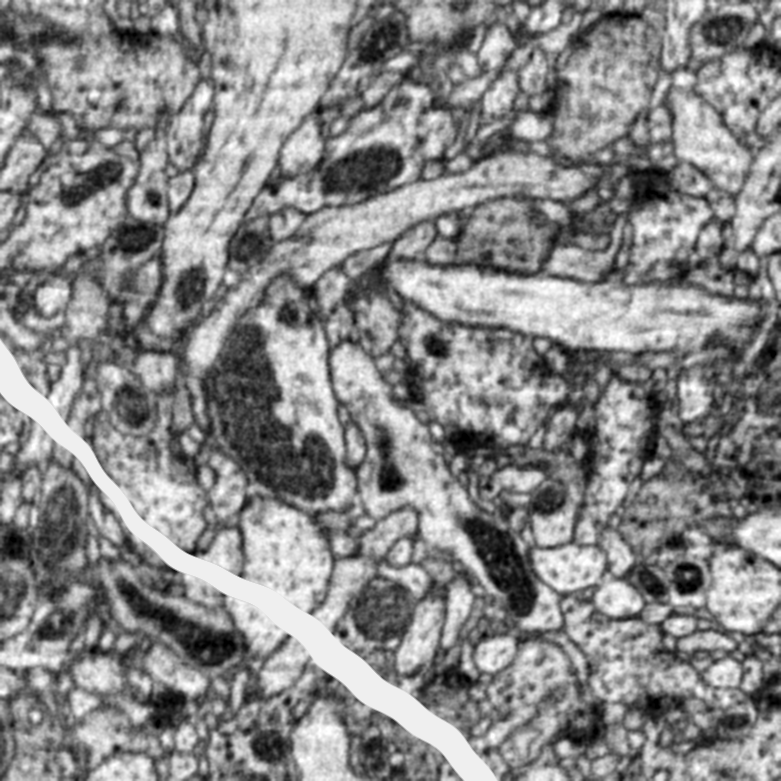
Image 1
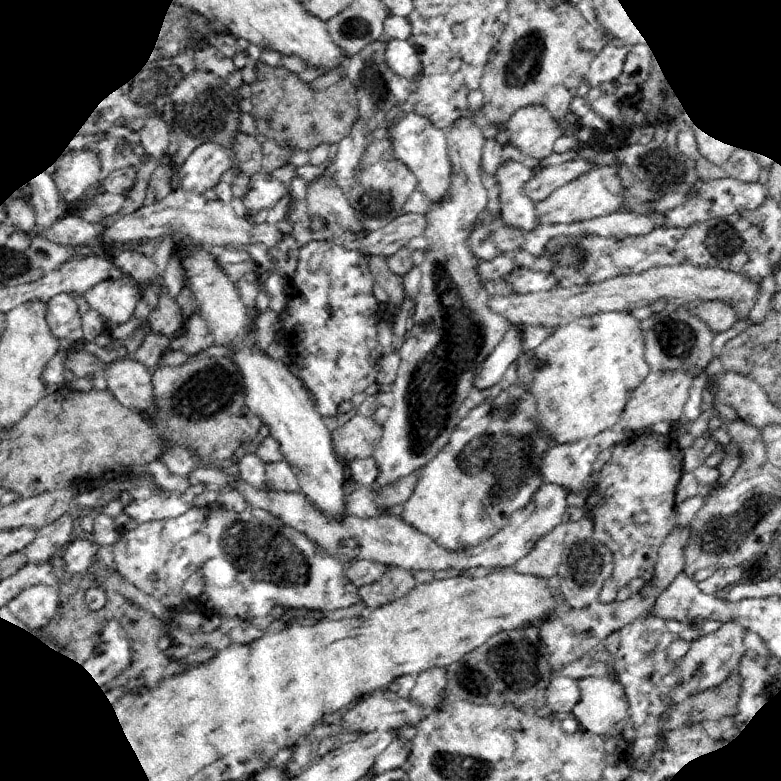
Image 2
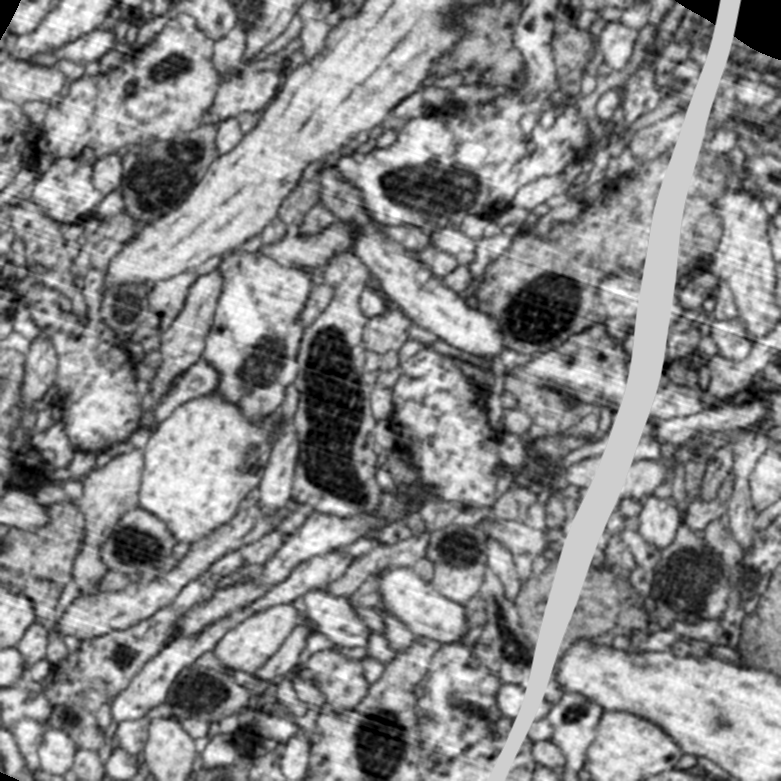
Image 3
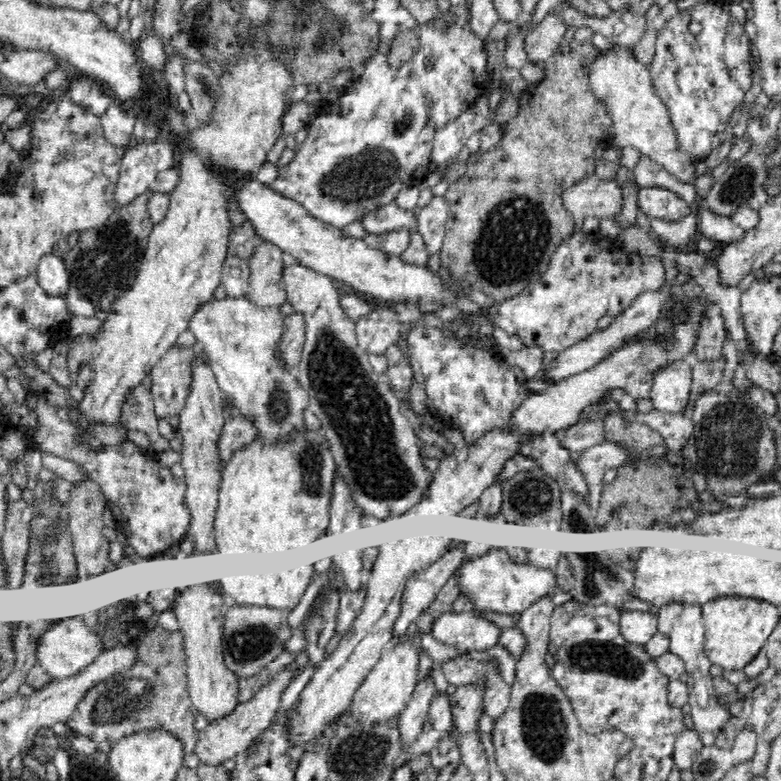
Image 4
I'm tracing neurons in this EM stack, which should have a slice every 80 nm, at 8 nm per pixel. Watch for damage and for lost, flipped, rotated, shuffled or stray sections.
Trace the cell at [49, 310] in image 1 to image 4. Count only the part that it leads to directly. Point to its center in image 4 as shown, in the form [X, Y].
[53, 275]

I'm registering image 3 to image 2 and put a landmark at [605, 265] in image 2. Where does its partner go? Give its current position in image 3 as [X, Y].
[219, 583]

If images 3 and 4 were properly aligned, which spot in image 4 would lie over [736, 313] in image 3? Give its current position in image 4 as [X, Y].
[659, 169]

